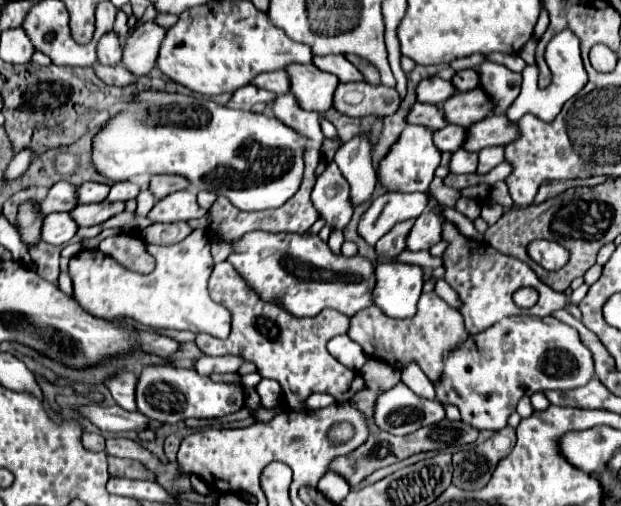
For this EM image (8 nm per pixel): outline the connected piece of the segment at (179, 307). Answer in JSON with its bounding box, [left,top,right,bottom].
[70,230,230,338]

